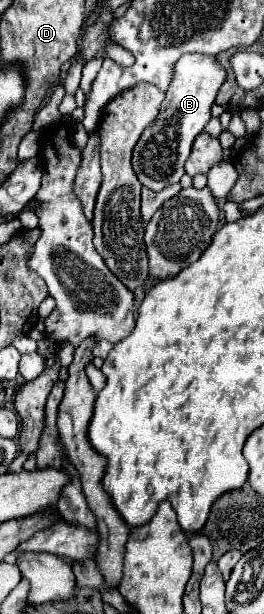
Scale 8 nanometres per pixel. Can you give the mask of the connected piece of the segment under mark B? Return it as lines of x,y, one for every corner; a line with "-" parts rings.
185,54
179,58
179,62
175,64
173,82
161,104
161,112
157,120
141,134
133,150
131,164
139,182
145,188
161,192
165,186
177,184
181,180
181,176
185,174
183,164
191,154
193,140
207,126
211,118
211,106
223,80
225,80
225,70
215,62
215,56

